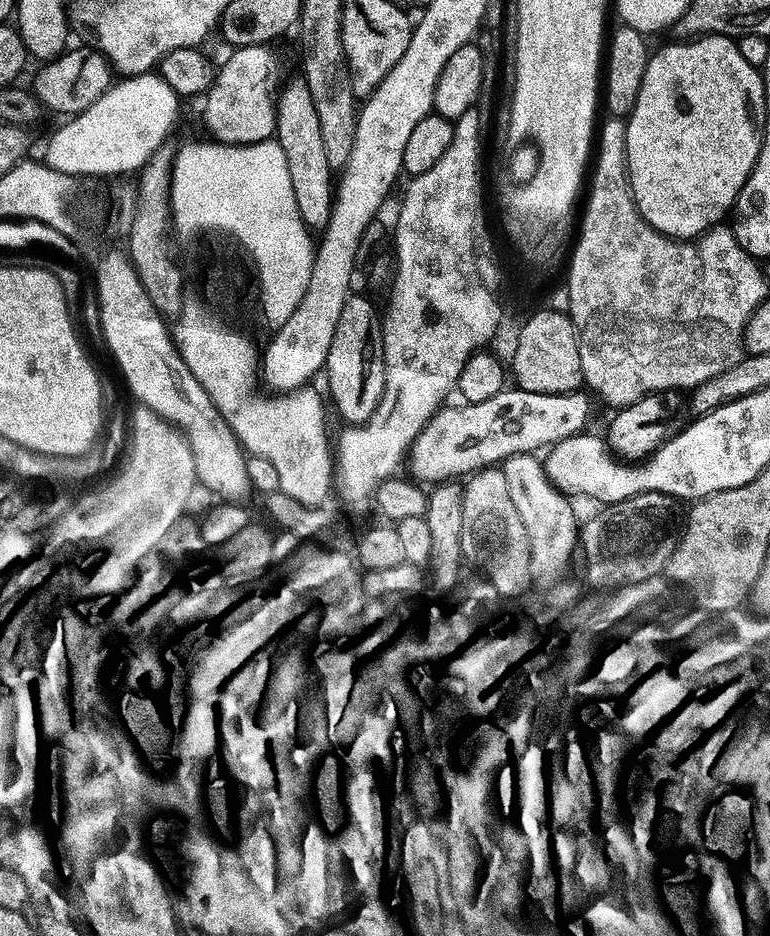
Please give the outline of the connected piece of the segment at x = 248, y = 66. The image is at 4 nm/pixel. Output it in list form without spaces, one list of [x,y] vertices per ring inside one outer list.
[[[252,47],[233,51],[230,68],[220,68],[215,75],[214,84],[204,100],[204,124],[217,143],[248,147],[251,144],[263,144],[275,137],[278,104],[274,98],[270,99],[270,90],[278,82],[278,70],[270,50]]]

